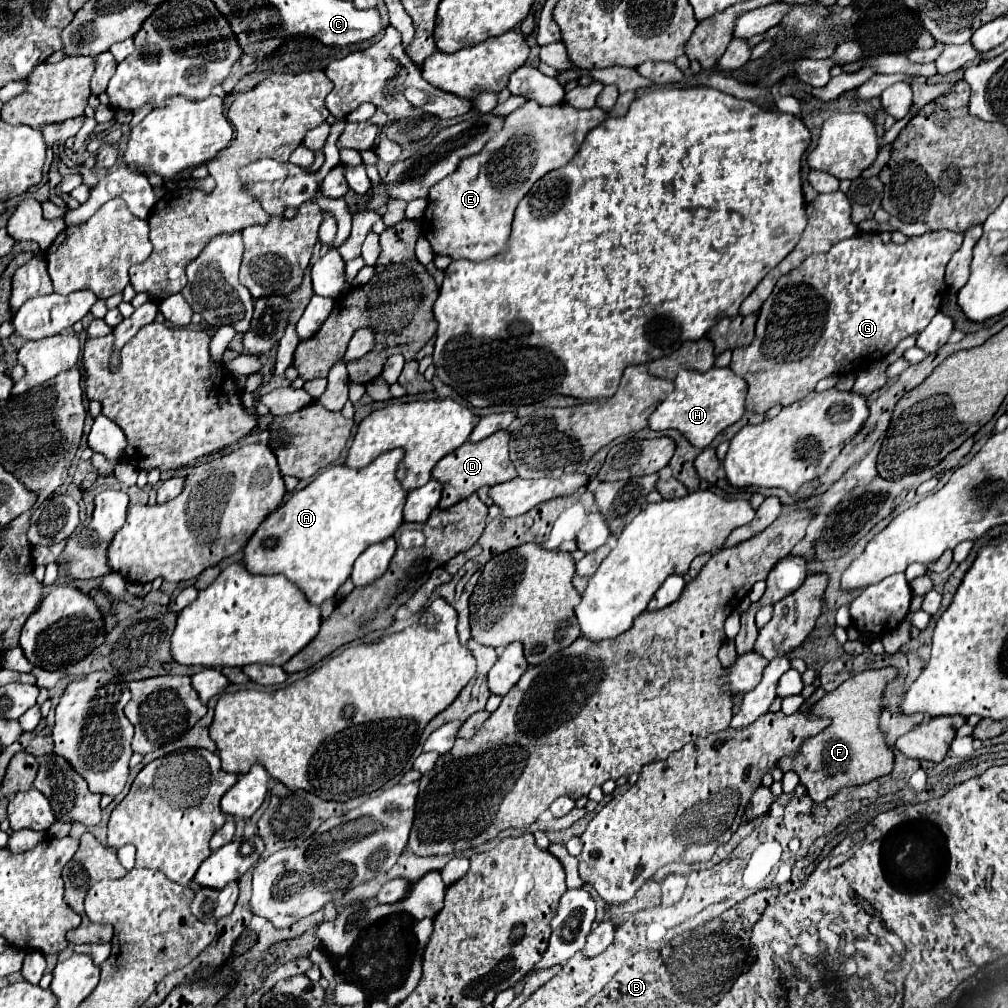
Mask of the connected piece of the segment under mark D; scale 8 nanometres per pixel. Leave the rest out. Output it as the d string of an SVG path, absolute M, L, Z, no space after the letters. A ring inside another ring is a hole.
M498 431L478 443L466 441L462 447L458 447L456 451L452 451L444 459L440 459L436 463L436 467L432 469L432 479L442 483L442 499L440 499L438 507L448 509L454 503L470 497L472 493L476 493L484 485L492 487L492 485L514 479L516 469L514 469L512 461L508 459L508 441L510 441L510 435L506 431Z

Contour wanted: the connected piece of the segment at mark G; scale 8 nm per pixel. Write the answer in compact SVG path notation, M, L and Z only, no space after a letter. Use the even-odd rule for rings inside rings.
M858 231L854 237L834 245L828 253L814 253L800 267L782 275L758 313L752 345L732 353L730 369L748 383L746 411L766 413L774 405L792 405L814 391L820 379L834 373L858 373L888 355L904 337L926 329L940 309L946 293L944 271L952 253L962 245L962 239L954 231L934 231L896 245L882 243L878 233Z

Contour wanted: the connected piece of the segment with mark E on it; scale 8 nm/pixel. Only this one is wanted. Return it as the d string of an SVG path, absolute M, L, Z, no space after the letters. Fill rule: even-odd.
M634 91L622 93L610 113L600 107L574 109L568 103L542 107L534 101L526 101L512 111L506 117L504 129L494 135L478 155L462 159L454 175L448 175L442 183L430 187L422 231L434 253L468 261L486 261L498 255L508 243L514 211L530 187L548 171L566 165L594 127L608 117L626 115L634 97Z

